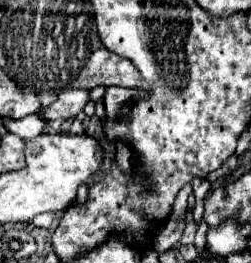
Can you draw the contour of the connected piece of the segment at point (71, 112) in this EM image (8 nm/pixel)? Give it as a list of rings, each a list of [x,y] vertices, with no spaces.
[[[77,88],[77,90],[65,90],[57,96],[57,100],[45,110],[43,118],[45,120],[65,120],[65,118],[75,118],[87,104],[91,102],[89,98],[89,92],[83,90],[83,88]]]

